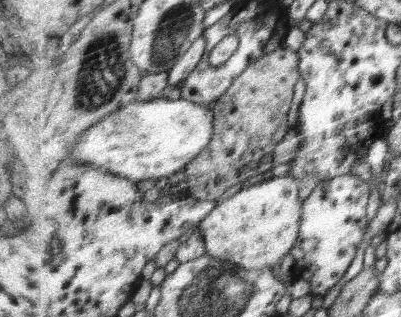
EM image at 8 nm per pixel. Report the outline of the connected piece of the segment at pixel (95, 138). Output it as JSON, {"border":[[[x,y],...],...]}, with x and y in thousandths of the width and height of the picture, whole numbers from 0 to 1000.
{"border":[[[401,303],[379,315],[329,322],[309,347],[294,347],[244,385],[239,397],[229,397],[195,454],[195,467],[180,479],[180,498],[200,505],[200,517],[234,517],[259,543],[324,562],[342,577],[389,562],[421,562],[449,536],[461,539],[474,514],[524,464],[534,438],[534,410],[539,410],[536,353],[524,347],[519,331],[464,315],[456,303],[441,315]]]}

